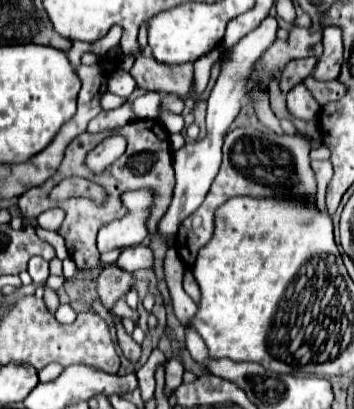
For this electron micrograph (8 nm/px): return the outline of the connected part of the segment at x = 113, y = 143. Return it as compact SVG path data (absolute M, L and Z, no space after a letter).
M113 134L109 140L103 140L97 148L93 148L87 158L85 158L85 166L93 172L93 174L101 174L107 166L111 166L127 148L127 140L119 134Z

